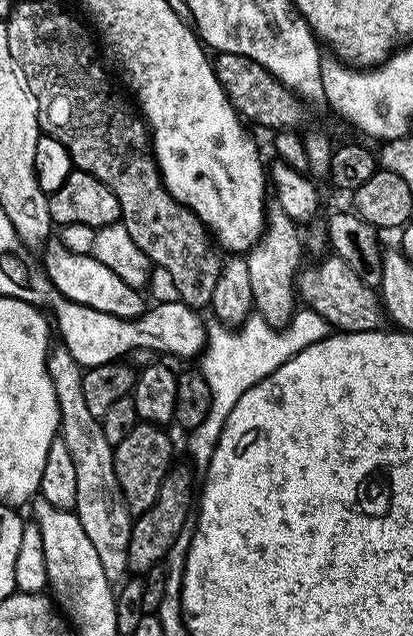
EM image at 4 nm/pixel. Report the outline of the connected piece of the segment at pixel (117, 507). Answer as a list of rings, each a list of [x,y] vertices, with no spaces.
[[[62,345],[53,346],[49,350],[48,372],[52,378],[60,410],[58,435],[63,439],[66,449],[70,449],[70,458],[74,460],[78,480],[75,515],[82,523],[82,527],[86,529],[86,534],[90,537],[95,552],[98,553],[106,577],[112,581],[123,580],[129,574],[128,550],[134,515],[129,511],[122,497],[122,489],[114,473],[112,456],[114,445],[106,441],[106,433],[102,433],[98,416],[90,413],[90,408],[86,405],[86,397],[82,393],[84,371]]]

